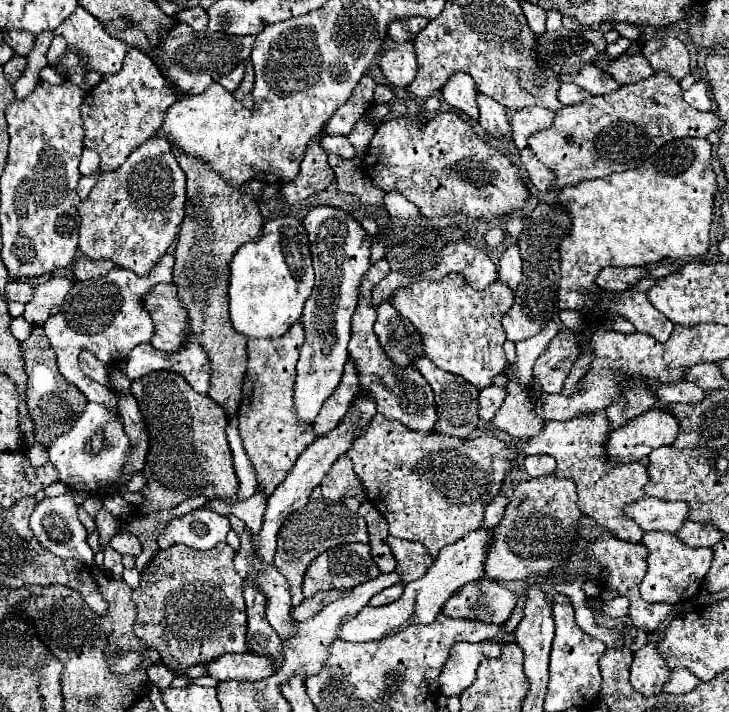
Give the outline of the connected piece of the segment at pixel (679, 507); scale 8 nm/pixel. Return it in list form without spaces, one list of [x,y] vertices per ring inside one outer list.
[[[642,498],[640,502],[626,506],[626,516],[638,522],[642,530],[662,530],[662,532],[676,532],[678,526],[686,522],[686,514],[690,508],[686,502],[666,502],[660,498]]]

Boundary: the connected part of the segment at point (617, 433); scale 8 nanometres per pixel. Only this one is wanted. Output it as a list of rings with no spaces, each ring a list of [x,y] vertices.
[[[652,408],[630,420],[624,428],[612,430],[606,442],[606,454],[614,462],[642,460],[654,448],[672,444],[678,436],[678,418],[668,408]]]

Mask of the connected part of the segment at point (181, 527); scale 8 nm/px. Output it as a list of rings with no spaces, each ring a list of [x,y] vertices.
[[[198,508],[186,516],[170,520],[170,524],[158,536],[158,544],[160,548],[168,548],[172,544],[186,544],[196,550],[210,550],[218,542],[224,542],[228,532],[230,522],[226,516]]]

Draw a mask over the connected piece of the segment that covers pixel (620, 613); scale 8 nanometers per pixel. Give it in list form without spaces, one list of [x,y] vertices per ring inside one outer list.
[[[624,596],[612,598],[612,600],[604,602],[600,612],[610,618],[624,618],[624,616],[628,616],[628,598],[624,598]]]

